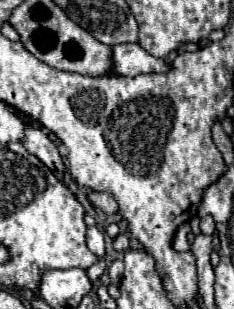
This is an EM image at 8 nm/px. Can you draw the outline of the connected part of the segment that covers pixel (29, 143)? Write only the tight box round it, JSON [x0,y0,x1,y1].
[22,124,64,176]

